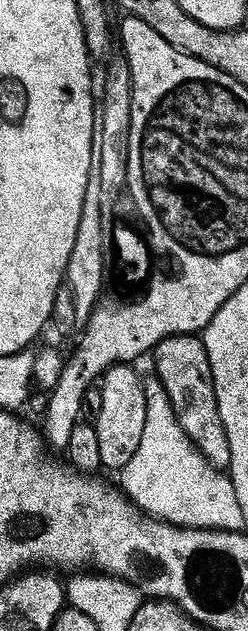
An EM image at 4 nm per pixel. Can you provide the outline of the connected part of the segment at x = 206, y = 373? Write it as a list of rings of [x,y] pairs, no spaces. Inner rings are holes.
[[[179,333],[158,342],[150,357],[156,360],[155,380],[162,383],[182,431],[186,431],[196,450],[210,464],[218,470],[227,470],[230,443],[226,443],[226,427],[222,427],[222,415],[218,415],[218,399],[214,395],[210,359],[203,340],[190,333]]]

